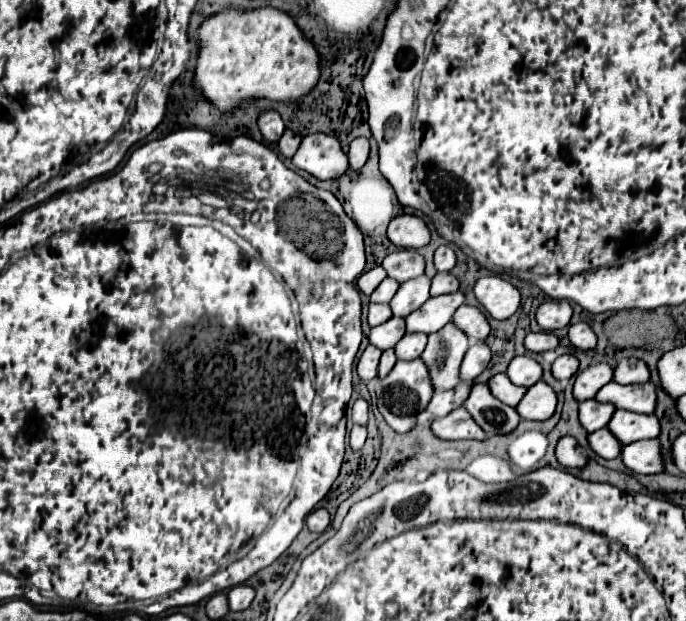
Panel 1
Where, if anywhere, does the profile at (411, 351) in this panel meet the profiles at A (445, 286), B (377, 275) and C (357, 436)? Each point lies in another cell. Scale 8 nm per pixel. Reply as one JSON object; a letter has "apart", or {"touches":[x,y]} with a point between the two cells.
{"A":"apart","B":"apart","C":"apart"}

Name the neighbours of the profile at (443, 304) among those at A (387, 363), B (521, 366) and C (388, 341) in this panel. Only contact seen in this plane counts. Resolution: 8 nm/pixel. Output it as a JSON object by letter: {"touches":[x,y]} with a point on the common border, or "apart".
{"A":"apart","B":"apart","C":{"touches":[404,325]}}

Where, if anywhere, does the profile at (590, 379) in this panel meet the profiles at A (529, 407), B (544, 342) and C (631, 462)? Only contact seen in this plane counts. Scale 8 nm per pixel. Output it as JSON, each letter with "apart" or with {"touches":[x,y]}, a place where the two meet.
{"A":"apart","B":"apart","C":"apart"}

